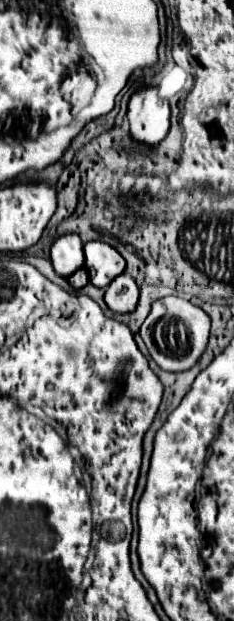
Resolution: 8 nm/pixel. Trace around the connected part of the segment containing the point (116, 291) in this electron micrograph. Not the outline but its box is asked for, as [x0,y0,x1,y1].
[104,273,138,313]

